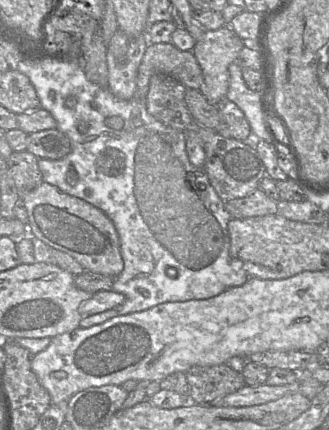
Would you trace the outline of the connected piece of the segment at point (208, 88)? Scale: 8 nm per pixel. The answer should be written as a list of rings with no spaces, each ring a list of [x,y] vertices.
[[[226,25],[218,30],[206,31],[192,50],[203,73],[199,91],[212,104],[226,97],[229,88],[229,66],[237,60],[243,40]]]

